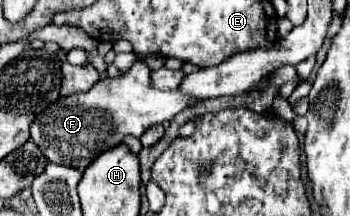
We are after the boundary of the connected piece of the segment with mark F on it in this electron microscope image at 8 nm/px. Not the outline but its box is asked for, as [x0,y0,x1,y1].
[30,60,198,172]

